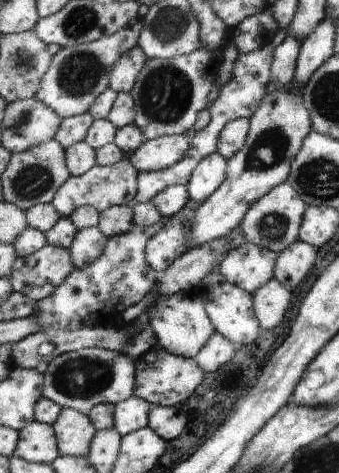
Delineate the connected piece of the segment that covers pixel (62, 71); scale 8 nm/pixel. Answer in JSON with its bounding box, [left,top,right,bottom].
[36,18,144,119]

